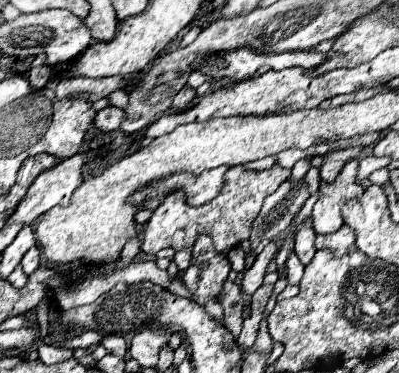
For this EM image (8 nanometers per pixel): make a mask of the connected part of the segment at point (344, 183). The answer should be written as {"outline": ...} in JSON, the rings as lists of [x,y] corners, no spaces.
{"outline":[[[353,159],[343,167],[335,183],[331,185],[321,183],[319,199],[311,213],[315,233],[333,233],[343,225],[343,215],[341,215],[343,203],[347,203],[349,199],[357,199],[363,193],[363,187],[355,183],[357,167],[359,161]]]}

